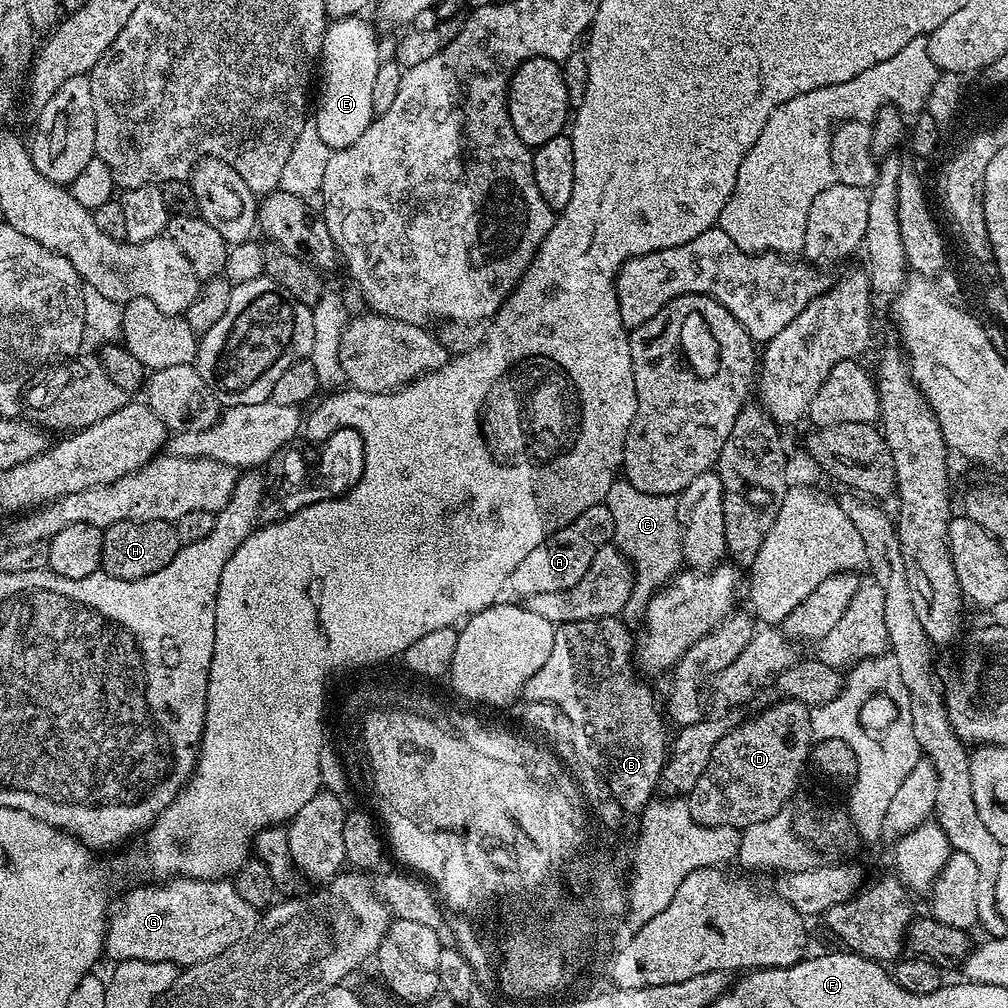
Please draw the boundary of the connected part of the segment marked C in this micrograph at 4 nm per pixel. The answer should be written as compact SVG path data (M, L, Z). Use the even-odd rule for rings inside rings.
M618 478L603 503L610 510L610 518L614 518L612 540L634 569L632 597L626 602L623 615L629 621L639 621L648 609L649 600L676 575L684 559L676 496L642 494L642 490L634 490L628 480Z

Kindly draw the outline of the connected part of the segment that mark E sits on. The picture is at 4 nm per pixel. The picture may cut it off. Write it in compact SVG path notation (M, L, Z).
M363 15L333 19L324 32L318 61L320 105L314 108L314 123L329 150L345 148L366 134L374 119L373 85L382 61L376 32Z

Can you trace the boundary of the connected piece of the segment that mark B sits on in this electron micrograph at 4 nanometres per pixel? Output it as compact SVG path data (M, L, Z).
M614 616L559 625L554 634L550 658L546 658L542 670L538 670L538 674L526 682L523 699L530 704L550 702L558 706L566 718L570 718L570 747L594 771L604 775L612 799L621 805L625 813L631 814L647 808L657 795L656 784L658 788L666 763L666 740L664 744L664 720L660 717L656 696L648 689L647 682L640 680L641 673L634 659L634 636L632 640L627 626L623 619Z

